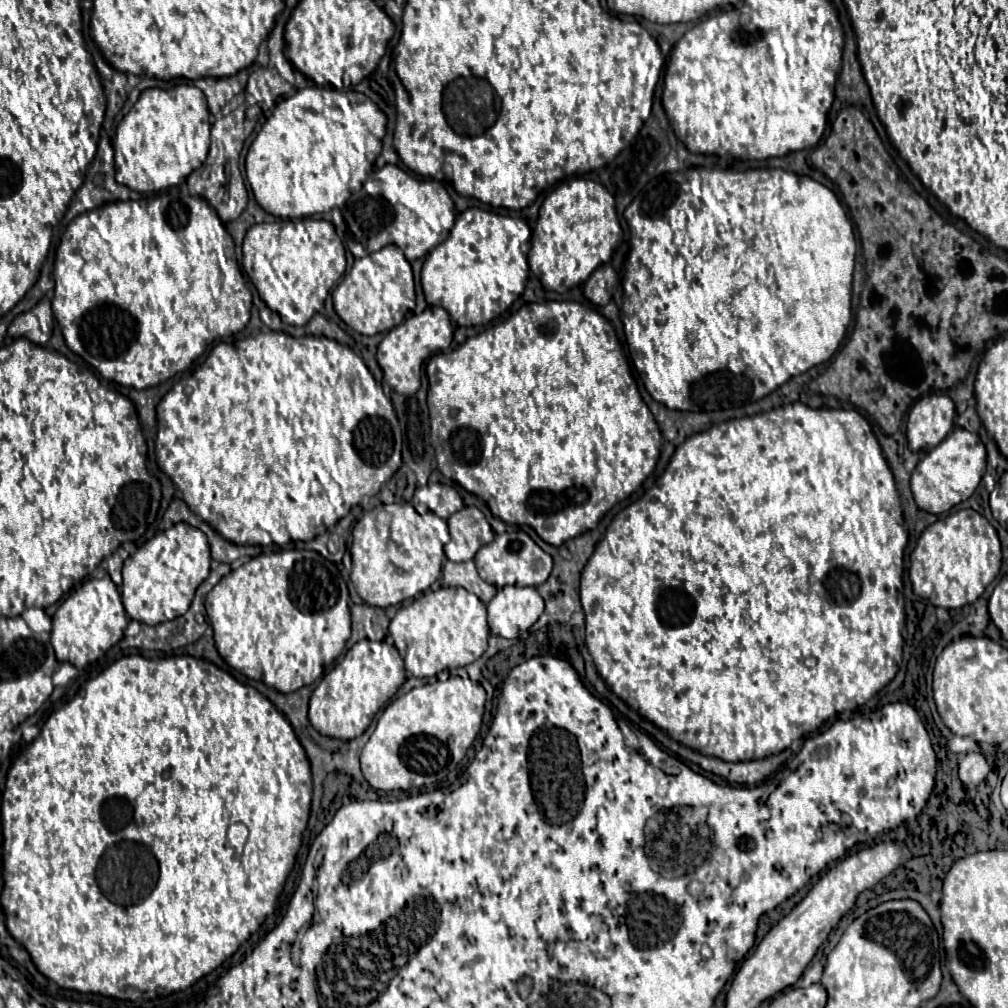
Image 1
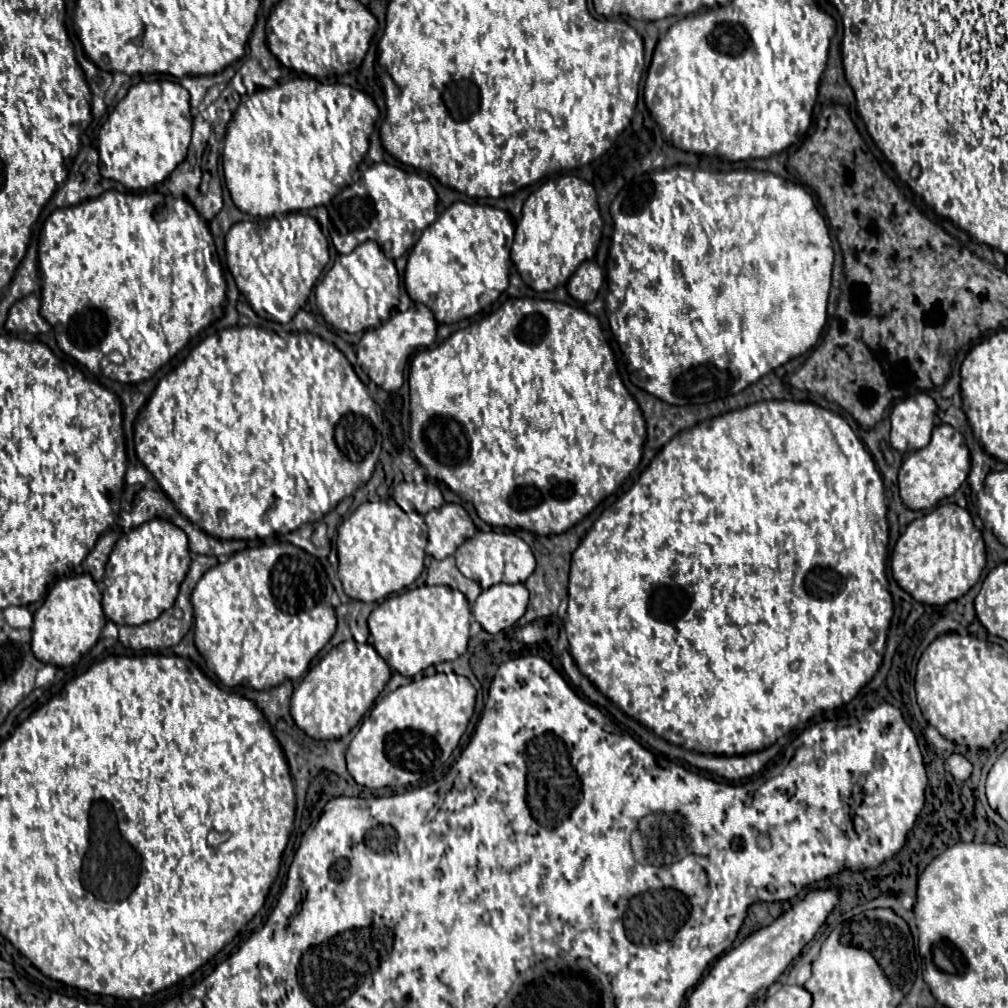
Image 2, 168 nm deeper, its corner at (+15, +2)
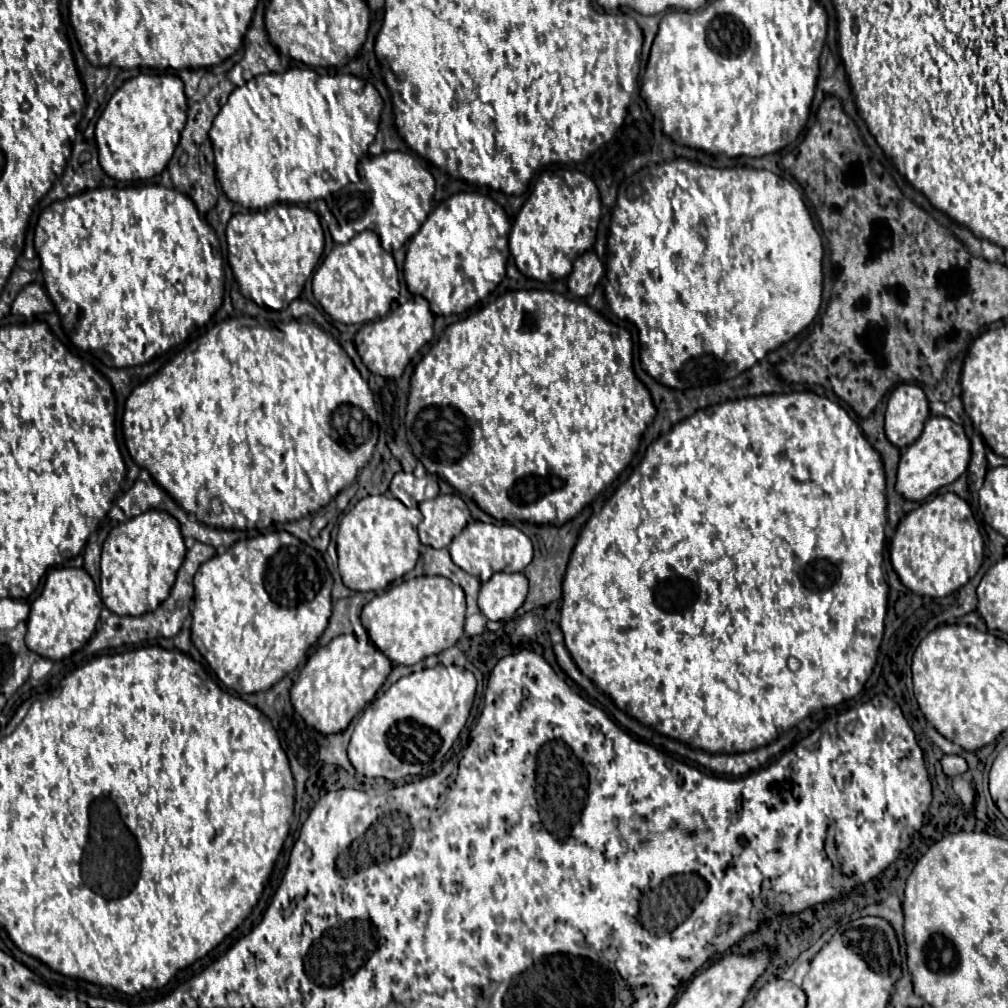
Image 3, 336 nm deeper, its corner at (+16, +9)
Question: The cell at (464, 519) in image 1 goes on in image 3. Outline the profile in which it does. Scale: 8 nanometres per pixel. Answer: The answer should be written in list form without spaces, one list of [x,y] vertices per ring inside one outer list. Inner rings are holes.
[[[438,495],[436,499],[422,501],[418,505],[418,509],[422,511],[422,517],[424,517],[422,523],[417,527],[420,541],[422,545],[430,545],[434,549],[448,547],[452,543],[452,539],[466,527],[468,519],[470,519],[470,511],[458,495]]]

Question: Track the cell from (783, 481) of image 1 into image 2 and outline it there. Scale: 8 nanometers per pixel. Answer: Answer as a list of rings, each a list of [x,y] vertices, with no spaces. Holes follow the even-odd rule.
[[[769,400],[757,402],[753,406],[725,412],[717,418],[705,420],[667,442],[651,460],[647,470],[641,474],[639,482],[623,494],[613,506],[609,506],[593,528],[587,532],[579,548],[571,558],[569,574],[569,608],[567,608],[567,638],[569,652],[561,654],[561,664],[569,680],[597,706],[609,706],[609,700],[619,704],[627,714],[615,712],[613,716],[627,726],[641,744],[663,752],[671,760],[687,762],[699,770],[713,772],[725,780],[741,780],[757,774],[765,764],[779,752],[775,744],[781,736],[789,734],[799,724],[805,724],[817,712],[835,710],[851,702],[857,692],[871,682],[882,662],[887,634],[893,616],[893,600],[889,592],[886,576],[887,545],[889,527],[887,523],[885,486],[877,466],[851,430],[851,426],[839,414],[833,414],[811,402],[791,402],[791,400]]]

